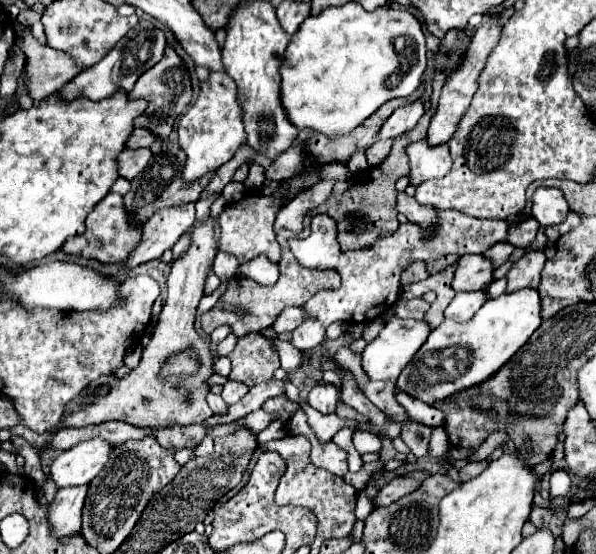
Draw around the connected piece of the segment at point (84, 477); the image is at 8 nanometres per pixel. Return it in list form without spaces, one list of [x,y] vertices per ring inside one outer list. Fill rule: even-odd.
[[[100,438],[86,440],[56,456],[50,466],[50,476],[58,488],[82,486],[98,476],[108,464],[112,446]]]

